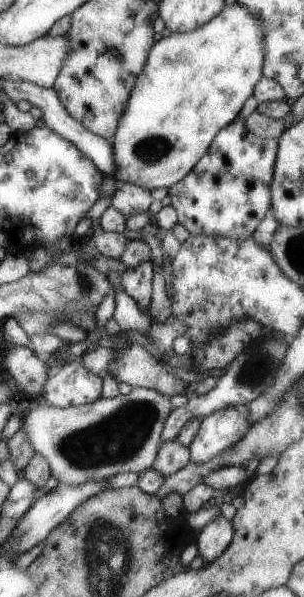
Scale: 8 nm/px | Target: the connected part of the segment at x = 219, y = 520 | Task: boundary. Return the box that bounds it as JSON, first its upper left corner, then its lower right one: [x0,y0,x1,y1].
[196,514,234,563]

